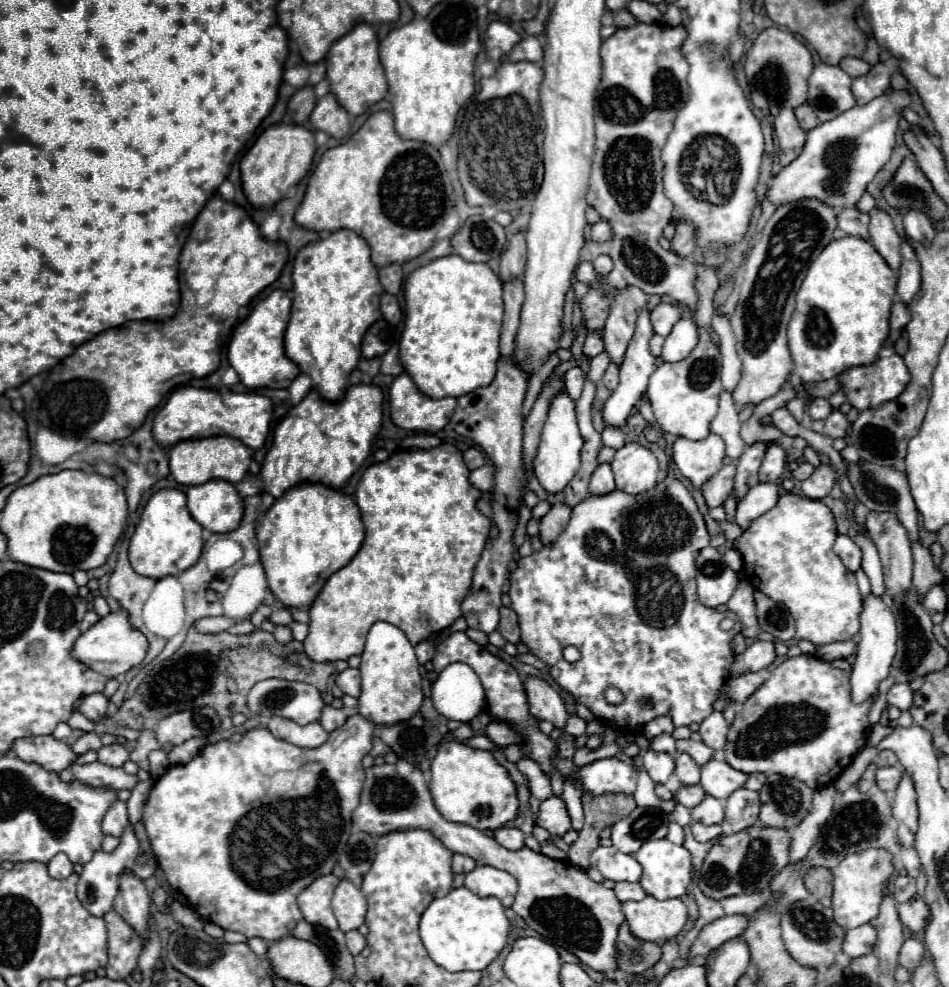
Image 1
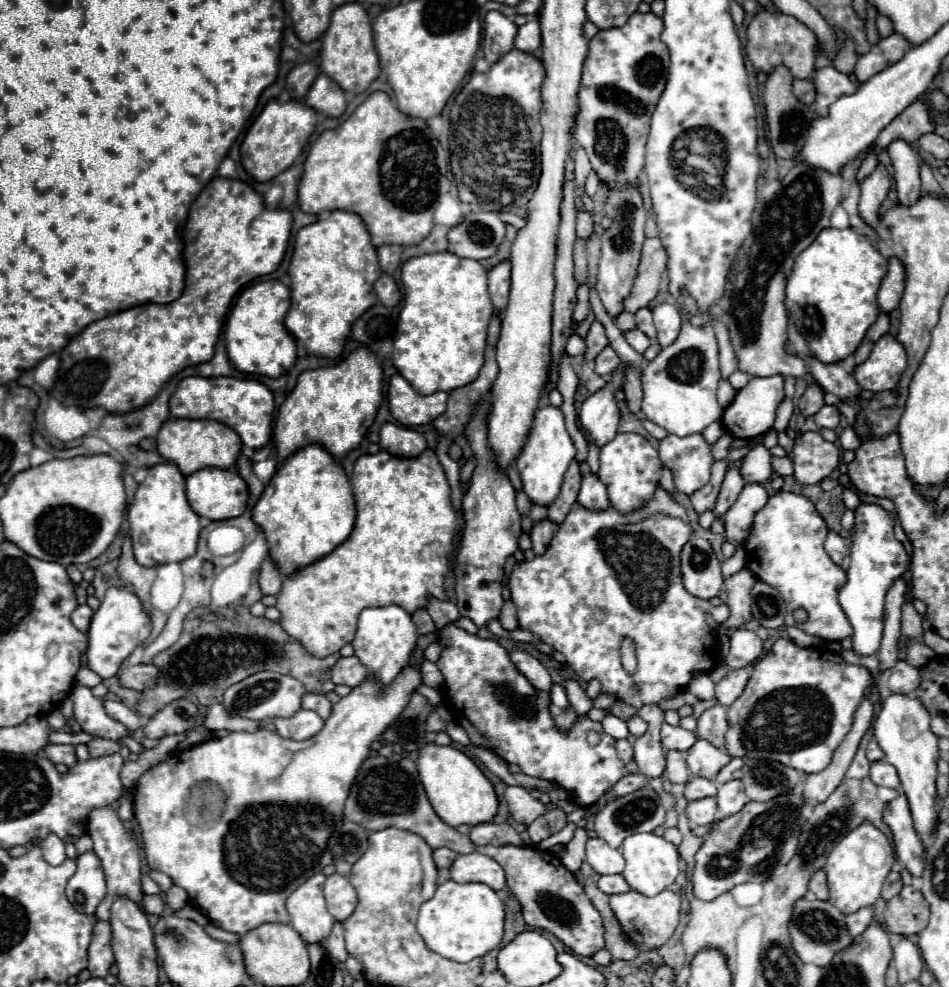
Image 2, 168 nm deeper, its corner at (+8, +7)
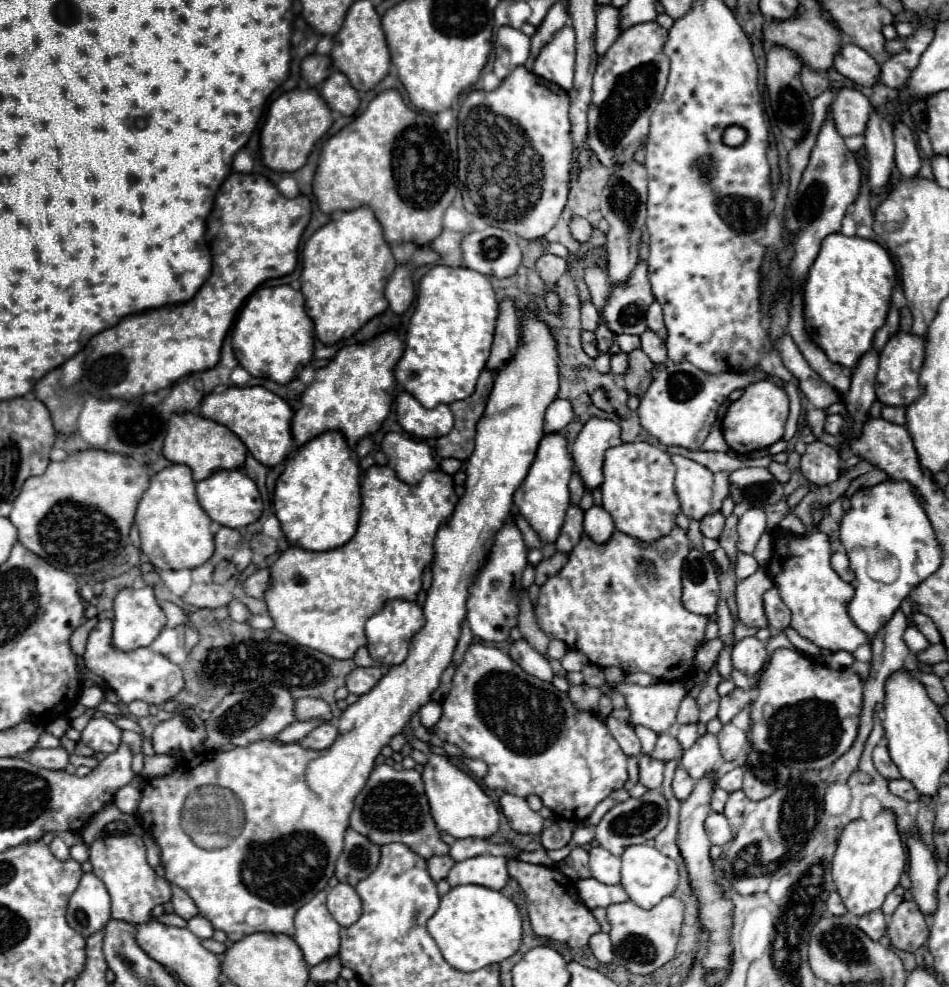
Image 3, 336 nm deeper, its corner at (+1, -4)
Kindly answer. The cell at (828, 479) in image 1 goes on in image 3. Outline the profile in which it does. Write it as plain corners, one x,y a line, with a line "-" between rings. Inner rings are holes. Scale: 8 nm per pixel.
823,441
807,445
801,457
801,473
815,485
823,487
839,479
839,451

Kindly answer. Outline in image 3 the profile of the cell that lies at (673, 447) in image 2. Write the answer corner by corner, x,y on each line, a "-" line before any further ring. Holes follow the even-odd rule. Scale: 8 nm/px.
673,455
673,463
677,467
675,487
681,499
681,511
689,519
703,519
711,511
711,489
713,489
713,473
681,455

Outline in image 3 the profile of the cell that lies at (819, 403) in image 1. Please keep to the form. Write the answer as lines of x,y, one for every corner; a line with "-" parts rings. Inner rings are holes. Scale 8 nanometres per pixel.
811,409
809,413
807,413
807,423
809,423
809,427
811,427
811,431
813,431
813,435
817,437
817,439
821,439
821,435
823,435
823,423
825,423
825,411
821,411
821,409

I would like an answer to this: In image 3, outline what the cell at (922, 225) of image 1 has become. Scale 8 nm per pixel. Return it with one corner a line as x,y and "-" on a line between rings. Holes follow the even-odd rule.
897,121
893,125
893,137
895,137
895,165
899,167
903,177
915,177
921,169
921,159
917,151
915,133
905,123

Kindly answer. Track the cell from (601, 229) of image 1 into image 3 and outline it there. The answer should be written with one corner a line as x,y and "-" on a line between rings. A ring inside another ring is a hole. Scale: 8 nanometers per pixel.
573,217
571,223
569,223
569,229
571,229
573,239
577,239
579,243
587,241
591,237
591,231
593,231
591,223
587,219
583,219
583,217

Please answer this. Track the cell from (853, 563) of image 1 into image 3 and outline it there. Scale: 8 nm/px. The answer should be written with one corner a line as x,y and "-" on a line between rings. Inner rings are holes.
833,553
833,555
831,555
831,567
833,567
835,573
837,573
843,581
847,581
847,583
851,583
851,581
855,579
855,575
853,575
853,571
851,571
851,567
849,567
849,559
847,559
845,553

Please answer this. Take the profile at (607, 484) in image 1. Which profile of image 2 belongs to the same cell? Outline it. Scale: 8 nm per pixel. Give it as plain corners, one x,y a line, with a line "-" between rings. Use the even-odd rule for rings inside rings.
586,474
582,476
582,486
578,492
578,502
588,508
588,510
604,510
610,506
606,486
596,474

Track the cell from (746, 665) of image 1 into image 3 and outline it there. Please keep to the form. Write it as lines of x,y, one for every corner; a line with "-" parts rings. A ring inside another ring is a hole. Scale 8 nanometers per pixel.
745,637
733,645
731,661
737,671
745,675
755,675
763,669
767,661
765,645
757,637

